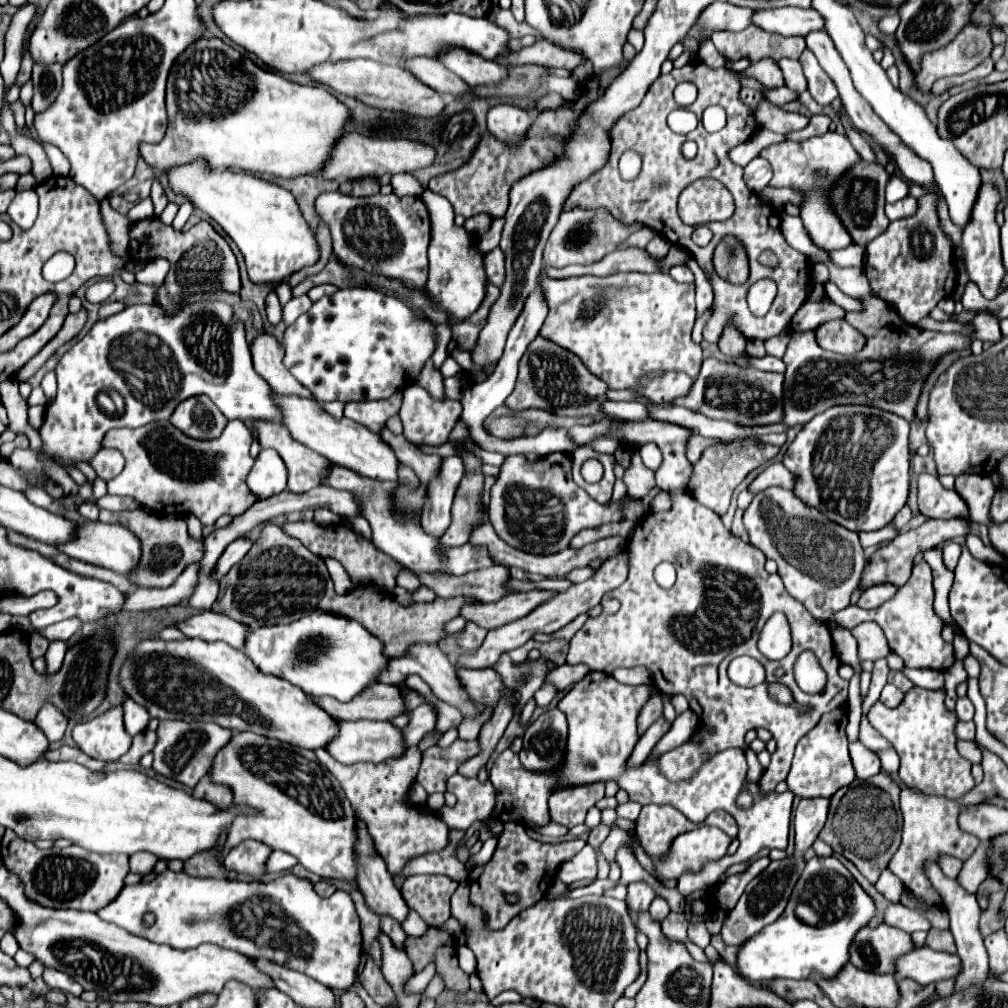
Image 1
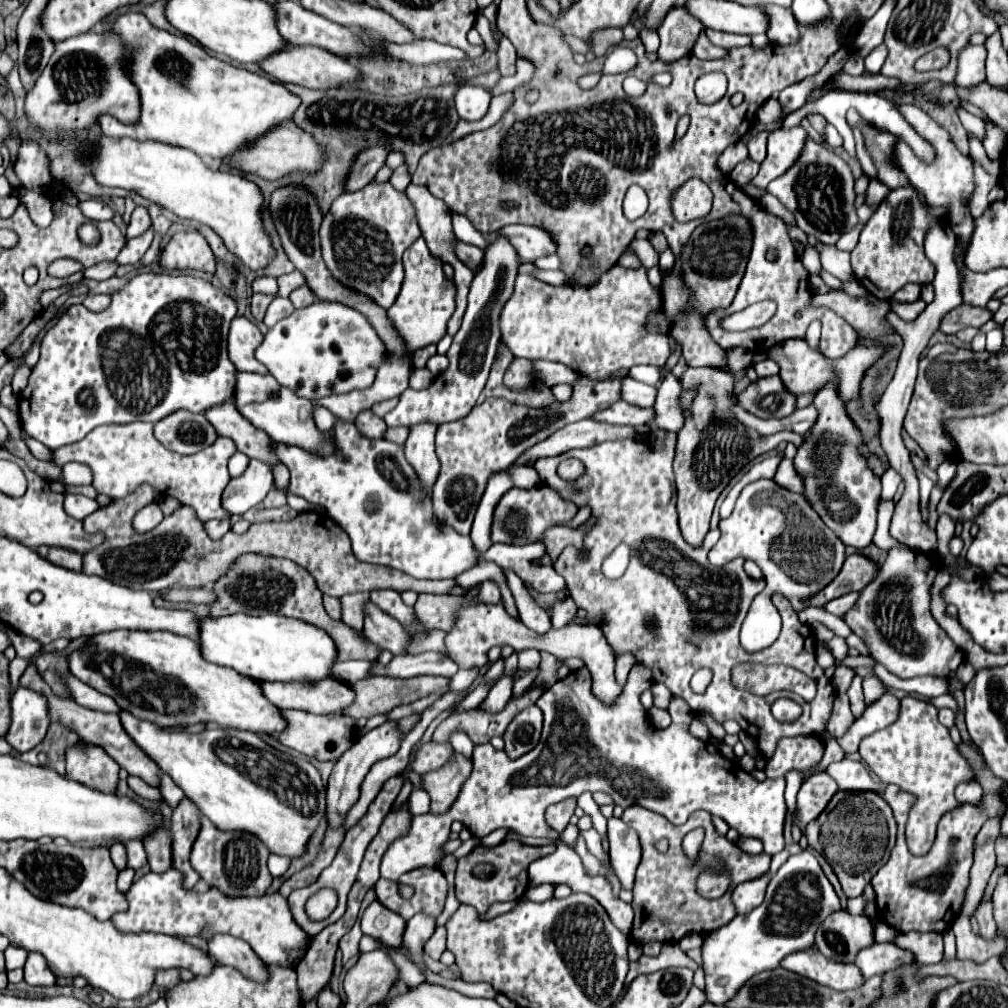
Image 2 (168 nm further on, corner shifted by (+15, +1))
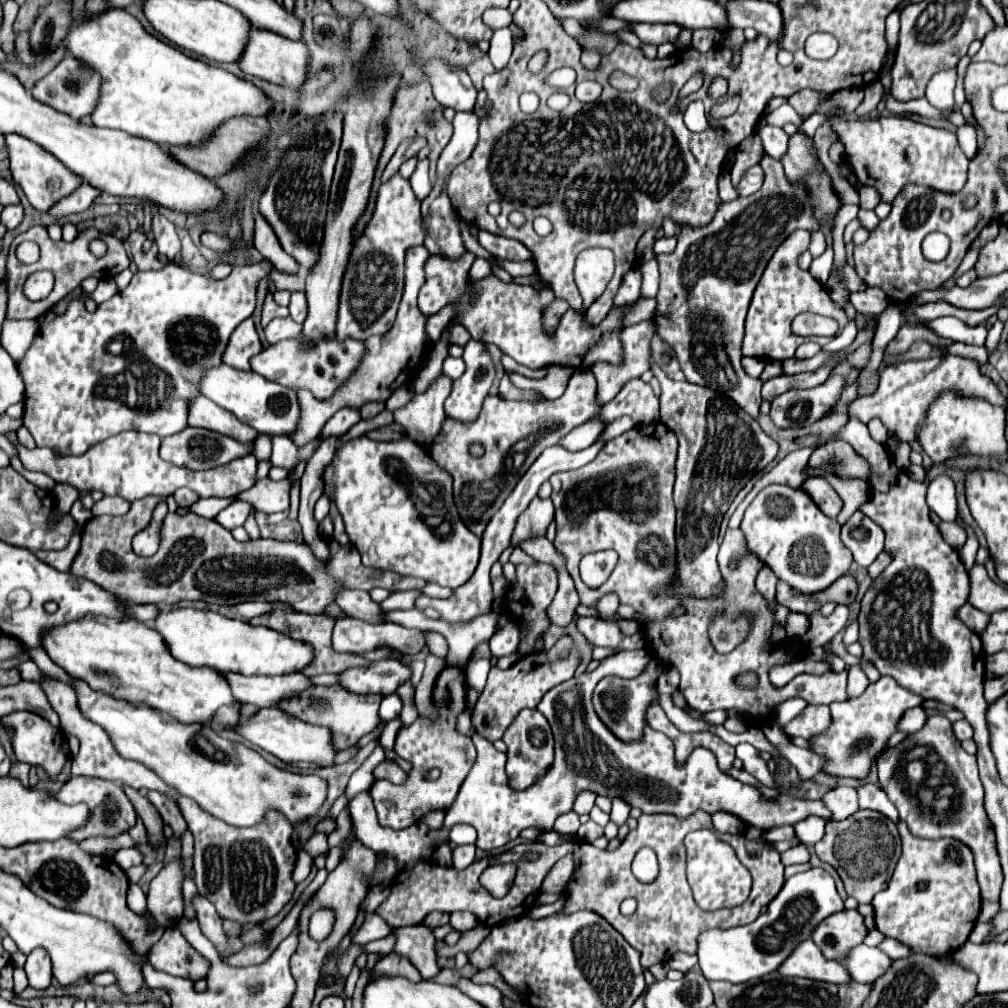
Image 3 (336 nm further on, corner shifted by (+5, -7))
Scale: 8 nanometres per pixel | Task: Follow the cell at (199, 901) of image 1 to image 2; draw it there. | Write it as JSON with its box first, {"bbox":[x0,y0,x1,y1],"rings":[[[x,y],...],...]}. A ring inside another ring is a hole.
{"bbox":[113,869,305,965],"rings":[[[169,869],[165,873],[147,873],[127,893],[129,909],[127,913],[117,913],[113,923],[117,929],[125,933],[153,931],[165,935],[203,935],[207,941],[213,933],[227,933],[239,937],[251,945],[251,949],[265,963],[285,965],[299,955],[299,949],[305,945],[305,931],[291,919],[291,911],[287,899],[279,893],[263,895],[263,897],[225,897],[217,889],[209,889],[205,893],[193,893],[183,889],[183,877],[179,871]]]}

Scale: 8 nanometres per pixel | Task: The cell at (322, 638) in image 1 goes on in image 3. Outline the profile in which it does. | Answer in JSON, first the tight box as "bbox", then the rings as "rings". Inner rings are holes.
{"bbox":[153,611,313,675],"rings":[[[161,611],[153,627],[163,635],[175,659],[191,667],[213,667],[225,673],[241,675],[289,675],[305,669],[313,661],[313,647],[305,641],[291,639],[289,635],[265,625],[251,625],[247,621],[227,619],[213,611]]]}

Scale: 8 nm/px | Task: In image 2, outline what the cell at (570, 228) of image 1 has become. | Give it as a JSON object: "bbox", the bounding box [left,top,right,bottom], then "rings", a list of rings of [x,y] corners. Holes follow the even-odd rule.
{"bbox":[487,225,557,259],"rings":[[[507,225],[503,229],[489,233],[487,239],[493,241],[493,237],[497,237],[497,233],[501,233],[501,237],[509,237],[509,241],[513,241],[513,245],[517,245],[517,255],[523,259],[537,259],[543,255],[551,255],[557,249],[553,239],[543,229],[537,229],[537,227]]]}

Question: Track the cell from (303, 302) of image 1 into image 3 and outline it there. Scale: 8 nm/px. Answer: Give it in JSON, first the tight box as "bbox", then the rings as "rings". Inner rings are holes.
{"bbox":[265,317,303,343],"rings":[[[279,317],[273,319],[267,327],[265,327],[265,337],[269,343],[277,343],[283,339],[293,339],[293,337],[301,337],[303,327],[295,321],[291,321],[291,317]]]}

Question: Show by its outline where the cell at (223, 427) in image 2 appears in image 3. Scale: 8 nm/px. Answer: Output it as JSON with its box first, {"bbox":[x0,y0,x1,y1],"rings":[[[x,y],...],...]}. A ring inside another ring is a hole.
{"bbox":[189,397,257,443],"rings":[[[197,397],[191,403],[189,425],[223,433],[227,437],[233,437],[239,443],[253,443],[257,437],[255,429],[251,429],[249,425],[243,425],[233,413],[215,405],[207,397]]]}

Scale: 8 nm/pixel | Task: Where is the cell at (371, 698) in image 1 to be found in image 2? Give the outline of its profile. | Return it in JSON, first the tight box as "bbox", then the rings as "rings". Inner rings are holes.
{"bbox":[257,677,353,713],"rings":[[[327,677],[325,681],[317,681],[317,685],[293,685],[289,683],[273,683],[273,681],[257,681],[261,685],[261,693],[265,693],[267,701],[277,705],[279,709],[301,709],[309,713],[341,713],[345,707],[353,703],[353,691],[349,685]]]}

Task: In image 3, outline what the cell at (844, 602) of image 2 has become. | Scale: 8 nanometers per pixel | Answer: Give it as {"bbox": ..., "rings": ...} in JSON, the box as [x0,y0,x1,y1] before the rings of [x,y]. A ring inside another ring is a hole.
{"bbox":[803,605,849,647],"rings":[[[837,605],[835,611],[825,619],[821,613],[813,613],[809,617],[811,629],[805,633],[803,643],[807,647],[823,647],[827,641],[831,641],[841,629],[847,627],[849,621],[849,607],[847,605]]]}

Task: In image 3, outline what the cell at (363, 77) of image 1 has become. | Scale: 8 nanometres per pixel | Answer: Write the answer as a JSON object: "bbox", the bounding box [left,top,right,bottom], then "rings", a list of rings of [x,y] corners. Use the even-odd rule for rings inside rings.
{"bbox":[239,29,311,89],"rings":[[[251,29],[251,41],[247,45],[247,53],[243,53],[243,57],[239,59],[239,67],[245,73],[271,81],[275,85],[297,89],[305,85],[311,75],[311,57],[309,57],[309,49],[299,41],[287,41],[277,33]]]}

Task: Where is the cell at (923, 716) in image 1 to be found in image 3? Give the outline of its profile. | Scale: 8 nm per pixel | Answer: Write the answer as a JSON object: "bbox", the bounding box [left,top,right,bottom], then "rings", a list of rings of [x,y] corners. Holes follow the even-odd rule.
{"bbox":[877,713,1003,901],"rings":[[[939,713],[929,715],[923,729],[905,737],[897,747],[887,749],[877,759],[879,783],[897,807],[899,817],[919,839],[955,837],[969,845],[975,855],[977,879],[983,901],[999,901],[1003,873],[999,855],[995,853],[995,837],[983,807],[983,787],[977,771],[975,755],[961,749],[953,735],[951,721]]]}

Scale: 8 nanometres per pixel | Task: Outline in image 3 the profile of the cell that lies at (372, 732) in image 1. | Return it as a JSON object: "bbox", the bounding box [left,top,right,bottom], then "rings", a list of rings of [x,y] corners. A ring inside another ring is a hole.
{"bbox":[233,709,337,767],"rings":[[[259,709],[251,719],[239,721],[233,727],[255,747],[273,753],[275,757],[279,757],[285,763],[307,761],[307,763],[317,763],[319,767],[329,767],[329,765],[333,765],[333,761],[337,757],[331,729],[327,729],[323,725],[311,725],[281,709]]]}

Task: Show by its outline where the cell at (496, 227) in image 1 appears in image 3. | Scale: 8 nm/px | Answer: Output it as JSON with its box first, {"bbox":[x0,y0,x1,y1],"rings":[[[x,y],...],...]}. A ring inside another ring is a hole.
{"bbox":[427,305,455,345],"rings":[[[445,305],[443,307],[443,311],[437,311],[433,317],[429,317],[429,321],[427,321],[427,335],[429,335],[429,343],[433,345],[437,339],[439,339],[439,335],[441,335],[441,331],[445,329],[445,325],[451,321],[451,315],[455,313],[455,305]]]}

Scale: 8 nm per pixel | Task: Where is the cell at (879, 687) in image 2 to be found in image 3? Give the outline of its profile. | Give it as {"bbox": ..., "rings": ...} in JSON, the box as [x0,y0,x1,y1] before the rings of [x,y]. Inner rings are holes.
{"bbox":[811,677,923,779],"rings":[[[881,677],[877,683],[871,683],[861,697],[829,705],[833,725],[827,733],[811,739],[811,751],[829,759],[825,771],[841,777],[863,779],[869,773],[869,767],[875,763],[877,755],[883,751],[889,735],[895,733],[895,721],[899,721],[905,709],[917,705],[923,705],[919,695],[899,687],[891,677]]]}

